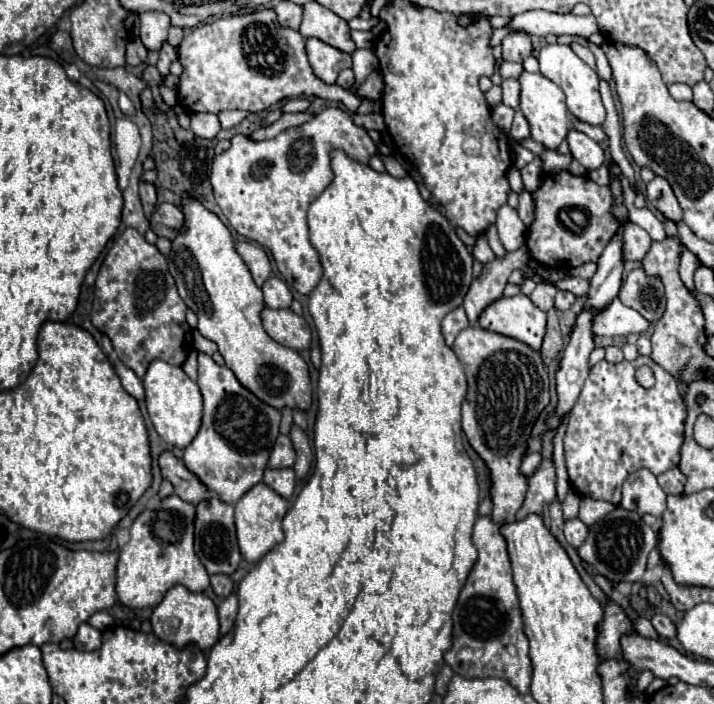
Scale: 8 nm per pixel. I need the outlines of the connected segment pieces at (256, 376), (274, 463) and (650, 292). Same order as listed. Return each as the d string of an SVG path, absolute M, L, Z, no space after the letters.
M188 193L182 195L180 209L184 213L184 225L182 225L178 237L172 241L172 251L170 251L170 257L168 257L168 265L170 265L170 273L176 279L180 297L198 315L198 325L196 325L198 333L218 345L218 351L224 357L226 367L232 369L234 375L238 377L238 381L246 389L250 389L260 401L266 401L268 405L272 405L276 409L282 409L284 405L290 407L290 409L294 409L294 407L308 409L310 403L312 403L312 387L310 387L310 377L308 377L308 365L298 355L298 351L276 343L264 331L262 319L260 319L260 311L264 309L262 289L256 287L246 263L236 253L230 229L218 219L218 215L208 211L198 199L190 197Z
M280 435L280 437L276 439L276 443L274 443L274 449L272 449L268 467L270 467L270 469L292 467L292 465L294 465L294 459L296 459L296 453L294 453L294 447L292 447L290 437L288 437L288 435Z
M634 269L626 277L624 289L620 289L618 297L624 305L636 309L648 321L658 321L666 309L662 281L658 277L646 275L644 269Z

